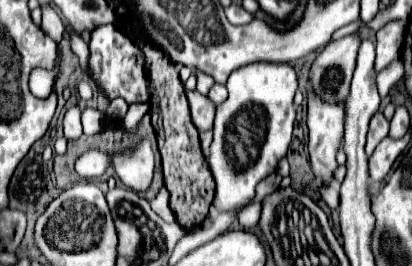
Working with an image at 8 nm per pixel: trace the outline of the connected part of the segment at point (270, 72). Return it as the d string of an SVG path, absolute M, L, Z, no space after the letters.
M254 62L232 72L226 88L228 98L216 108L208 166L216 180L212 206L238 216L254 200L256 186L278 170L278 162L288 152L296 122L294 92L298 82L290 64Z

